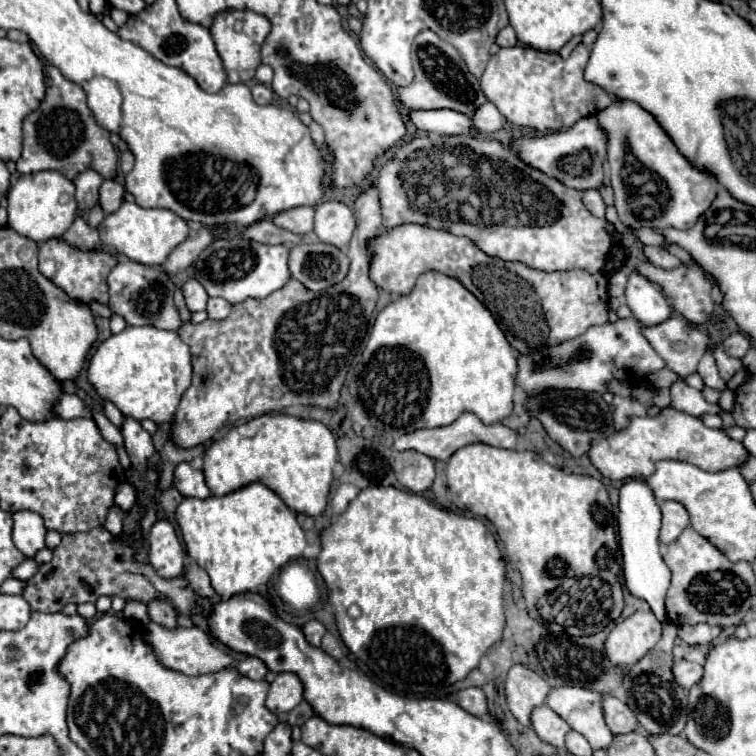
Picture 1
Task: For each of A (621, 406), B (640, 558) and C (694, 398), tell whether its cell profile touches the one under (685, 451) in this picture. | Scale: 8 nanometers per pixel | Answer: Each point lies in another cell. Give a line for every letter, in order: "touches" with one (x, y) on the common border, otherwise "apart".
A: touches (628, 419)
B: touches (634, 478)
C: touches (685, 412)

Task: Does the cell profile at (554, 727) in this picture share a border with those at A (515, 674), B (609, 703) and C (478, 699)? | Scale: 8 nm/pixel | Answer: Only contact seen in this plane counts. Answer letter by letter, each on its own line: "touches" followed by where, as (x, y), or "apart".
A: touches (532, 711)
B: apart
C: apart

